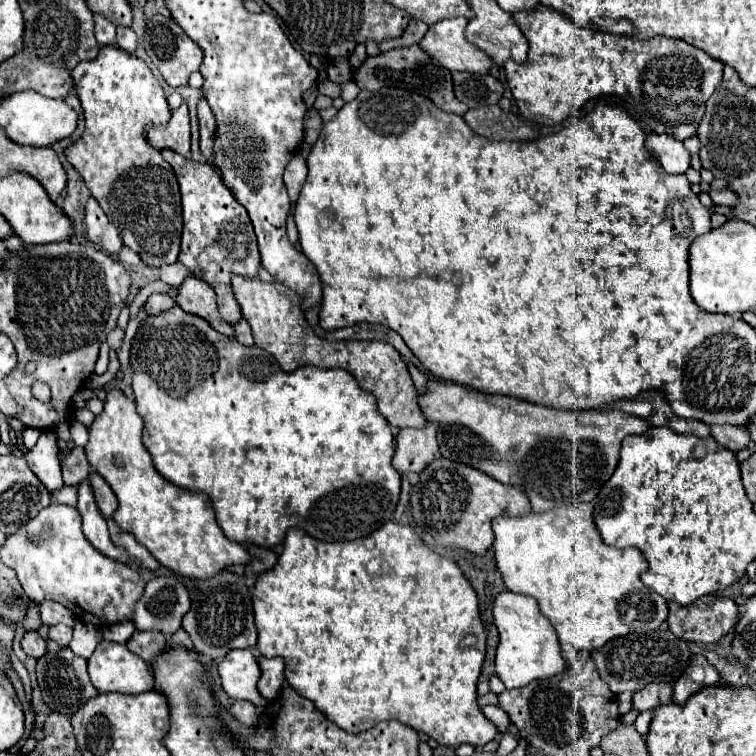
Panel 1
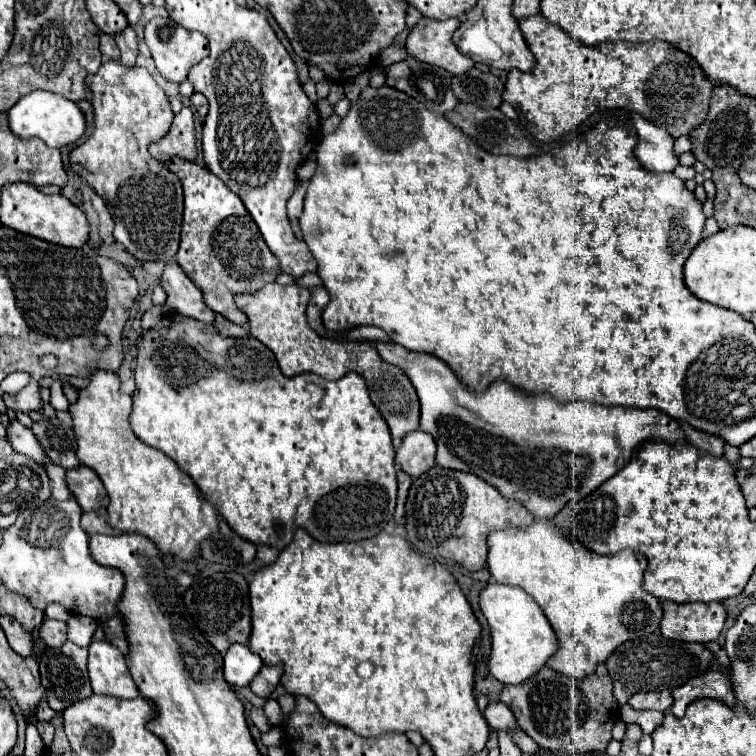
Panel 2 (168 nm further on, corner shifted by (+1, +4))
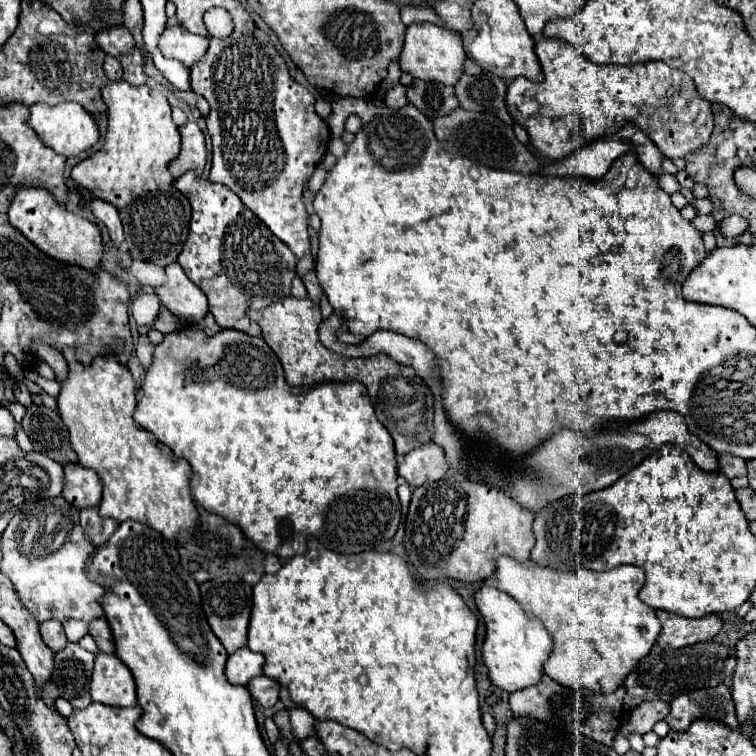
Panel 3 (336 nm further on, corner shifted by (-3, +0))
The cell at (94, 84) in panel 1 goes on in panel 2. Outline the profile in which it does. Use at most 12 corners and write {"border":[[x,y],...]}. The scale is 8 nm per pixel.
{"border":[[145,68],[87,76],[69,156],[141,262],[179,248],[181,180],[149,154],[173,122]]}

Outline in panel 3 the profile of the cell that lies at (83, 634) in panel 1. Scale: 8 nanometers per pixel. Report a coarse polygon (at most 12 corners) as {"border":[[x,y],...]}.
{"border":[[83,620],[63,622],[69,642],[79,642],[89,624]]}

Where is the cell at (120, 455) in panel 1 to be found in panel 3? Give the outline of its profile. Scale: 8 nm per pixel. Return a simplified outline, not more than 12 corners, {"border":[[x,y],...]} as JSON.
{"border":[[107,356],[57,396],[99,514],[169,542],[199,524],[191,466],[133,422],[135,382]]}

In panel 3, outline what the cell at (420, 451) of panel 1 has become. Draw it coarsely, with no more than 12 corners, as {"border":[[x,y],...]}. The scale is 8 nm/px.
{"border":[[427,442],[407,452],[399,476],[411,488],[447,472],[441,446]]}

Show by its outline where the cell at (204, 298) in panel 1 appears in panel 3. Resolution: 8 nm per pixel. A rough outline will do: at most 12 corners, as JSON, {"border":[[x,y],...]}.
{"border":[[173,262],[155,288],[179,320],[199,324],[207,296]]}

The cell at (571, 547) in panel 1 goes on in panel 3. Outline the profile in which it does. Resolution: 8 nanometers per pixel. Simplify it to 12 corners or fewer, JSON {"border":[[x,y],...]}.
{"border":[[501,554],[495,588],[553,636],[545,674],[613,692],[661,630],[645,572]]}

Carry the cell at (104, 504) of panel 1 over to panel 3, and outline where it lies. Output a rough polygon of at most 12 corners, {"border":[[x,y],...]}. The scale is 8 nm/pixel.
{"border":[[65,464],[63,498],[79,510],[99,506],[103,482]]}

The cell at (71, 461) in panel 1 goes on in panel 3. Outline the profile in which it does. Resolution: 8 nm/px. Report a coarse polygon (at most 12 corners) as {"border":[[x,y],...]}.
{"border":[[29,406],[21,426],[37,452],[77,464],[57,412]]}

